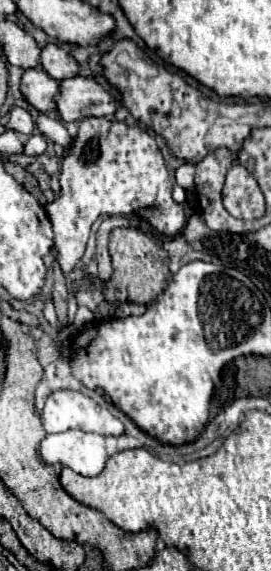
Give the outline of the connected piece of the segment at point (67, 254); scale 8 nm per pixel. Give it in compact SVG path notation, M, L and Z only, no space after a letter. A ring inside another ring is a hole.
M85 117L67 151L59 175L61 195L47 205L47 215L55 233L55 249L61 269L73 271L81 261L93 221L99 215L141 217L165 237L177 237L185 223L183 205L171 197L173 177L165 165L155 137L139 127L105 117Z

